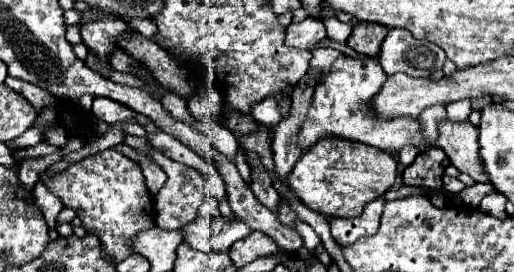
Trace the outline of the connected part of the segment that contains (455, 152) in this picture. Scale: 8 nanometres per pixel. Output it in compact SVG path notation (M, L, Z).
M450 119L442 121L438 127L438 145L448 155L450 163L462 173L468 173L474 181L486 183L488 175L484 175L484 163L480 163L480 145L478 145L478 127L470 121L454 123Z

